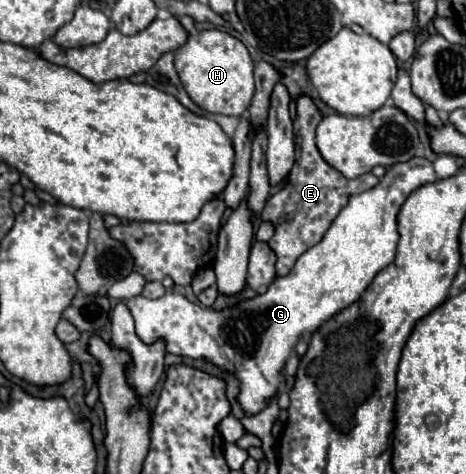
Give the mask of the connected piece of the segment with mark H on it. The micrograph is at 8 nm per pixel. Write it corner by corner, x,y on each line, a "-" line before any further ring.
202,30
176,50
174,64
184,90
202,110
224,116
242,116
248,110
254,96
254,62
238,38
222,30

